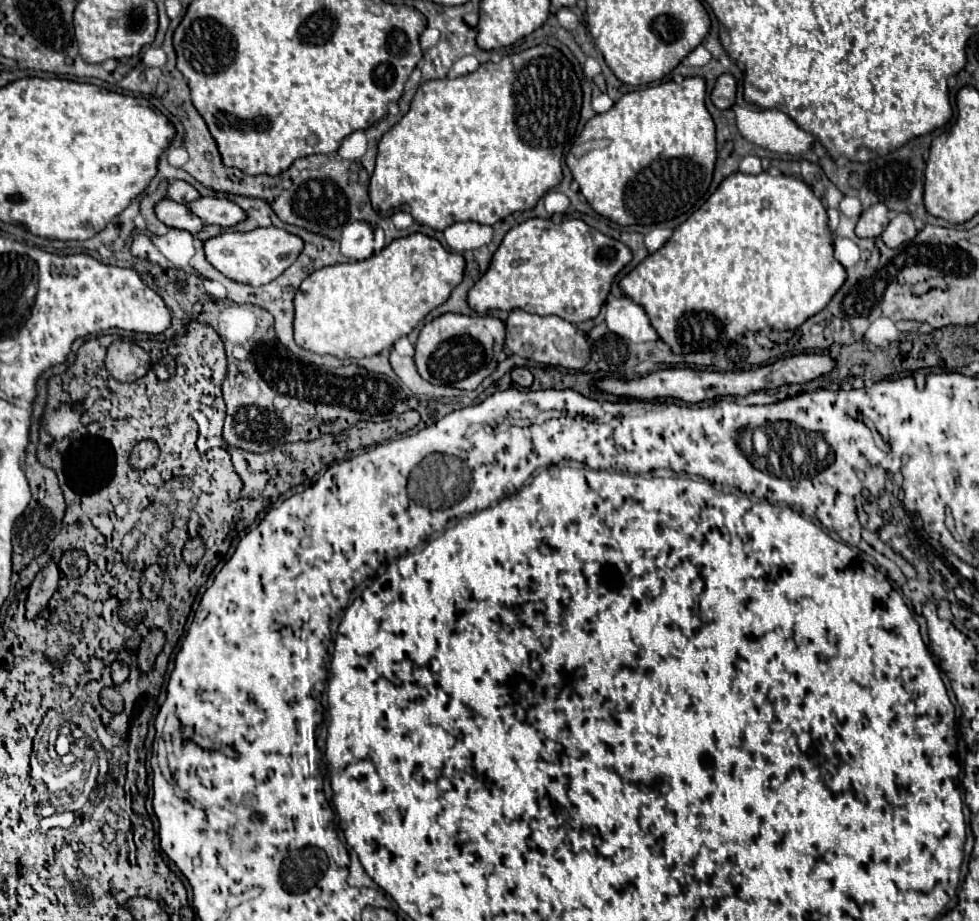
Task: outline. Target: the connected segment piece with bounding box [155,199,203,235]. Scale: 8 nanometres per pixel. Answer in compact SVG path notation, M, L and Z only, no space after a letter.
M171 199L159 201L155 207L155 213L167 227L183 229L183 231L189 231L193 235L203 229L203 221L187 205L175 203Z

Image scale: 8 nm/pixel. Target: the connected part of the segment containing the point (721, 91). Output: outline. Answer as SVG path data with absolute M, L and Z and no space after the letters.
M729 73L721 75L717 79L717 85L715 85L713 93L711 93L711 101L719 109L729 109L729 107L735 105L735 97L737 97L737 79Z

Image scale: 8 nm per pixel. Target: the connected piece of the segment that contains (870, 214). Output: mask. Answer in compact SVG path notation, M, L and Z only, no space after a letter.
M877 203L877 205L871 205L869 209L865 209L859 217L859 223L857 223L857 229L855 233L859 237L879 237L887 223L889 223L889 217L887 217L889 209L883 205L883 203Z

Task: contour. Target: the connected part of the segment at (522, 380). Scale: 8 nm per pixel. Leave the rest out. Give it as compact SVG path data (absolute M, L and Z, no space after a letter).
M517 367L517 369L513 369L513 381L519 385L519 387L531 387L531 383L533 383L533 375L529 373L529 369L525 369L525 367Z

